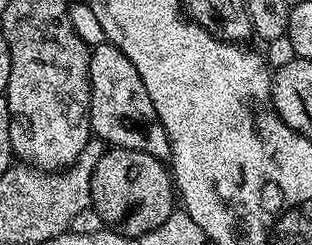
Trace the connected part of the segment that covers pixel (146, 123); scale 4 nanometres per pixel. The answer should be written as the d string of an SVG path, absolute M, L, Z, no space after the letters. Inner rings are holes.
M107 43L91 46L88 54L90 59L90 123L92 132L105 146L118 149L133 149L146 155L154 155L161 159L171 158L170 139L158 119L158 111L154 111L154 103L150 103L150 95L146 95L146 83L142 83L142 75L126 59L118 47Z

